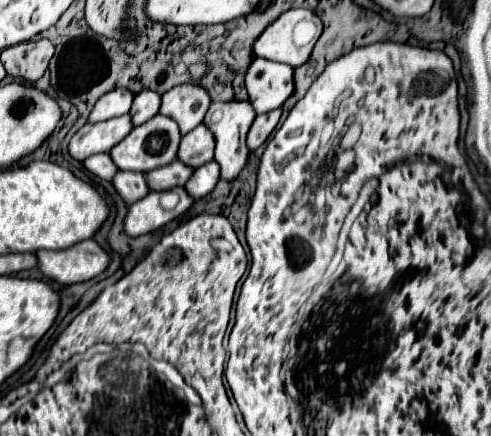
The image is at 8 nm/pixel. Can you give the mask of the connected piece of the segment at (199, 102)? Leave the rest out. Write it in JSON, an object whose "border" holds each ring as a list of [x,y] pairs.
{"border":[[[177,85],[161,95],[159,115],[173,117],[181,129],[181,135],[185,135],[203,121],[209,103],[211,99],[203,87]]]}

